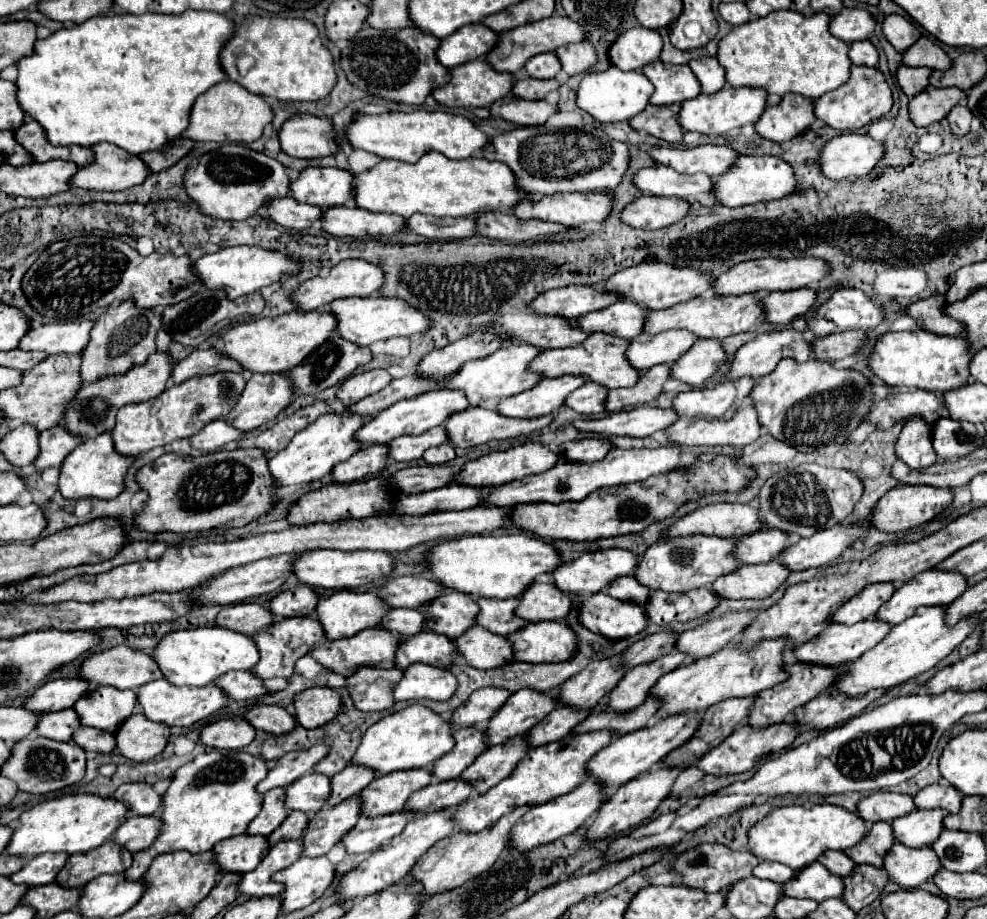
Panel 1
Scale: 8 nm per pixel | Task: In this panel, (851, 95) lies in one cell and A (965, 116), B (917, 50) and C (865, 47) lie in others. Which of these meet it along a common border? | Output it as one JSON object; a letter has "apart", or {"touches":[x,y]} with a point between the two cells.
{"A":"apart","B":"apart","C":{"touches":[864,65]}}

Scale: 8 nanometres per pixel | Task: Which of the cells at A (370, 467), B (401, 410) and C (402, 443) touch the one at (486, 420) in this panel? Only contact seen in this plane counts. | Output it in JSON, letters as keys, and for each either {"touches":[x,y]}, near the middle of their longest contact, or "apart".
{"A":"apart","B":{"touches":[456,412]},"C":{"touches":[447,432]}}

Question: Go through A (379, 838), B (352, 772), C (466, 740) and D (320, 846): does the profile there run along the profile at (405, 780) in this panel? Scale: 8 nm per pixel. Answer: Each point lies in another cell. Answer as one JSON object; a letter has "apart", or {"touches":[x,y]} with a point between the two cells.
{"A":{"touches":[383,814]},"B":{"touches":[368,784]},"C":{"touches":[432,773]},"D":{"touches":[361,804]}}

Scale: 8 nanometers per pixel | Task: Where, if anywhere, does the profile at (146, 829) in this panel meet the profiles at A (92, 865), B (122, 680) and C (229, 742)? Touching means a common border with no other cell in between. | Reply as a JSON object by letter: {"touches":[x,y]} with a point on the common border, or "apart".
{"A":{"touches":[123,846]},"B":"apart","C":"apart"}

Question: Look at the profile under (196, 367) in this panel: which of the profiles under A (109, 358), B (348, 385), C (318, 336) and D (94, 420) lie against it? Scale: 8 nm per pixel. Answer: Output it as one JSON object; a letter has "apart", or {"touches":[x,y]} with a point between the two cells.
{"A":"apart","B":"apart","C":{"touches":[233,359]},"D":{"touches":[172,371]}}

